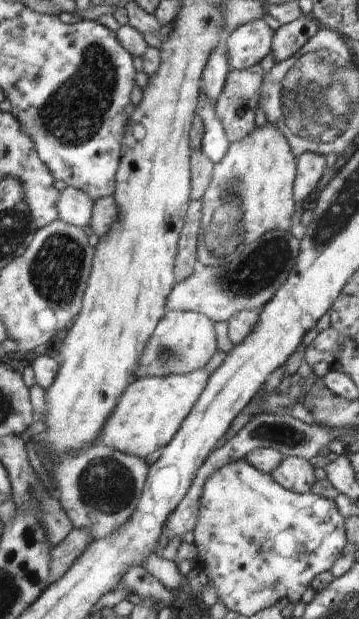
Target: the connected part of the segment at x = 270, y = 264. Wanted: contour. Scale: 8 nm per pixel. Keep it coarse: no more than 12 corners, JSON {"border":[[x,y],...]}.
{"border":[[267,231],[220,267],[195,265],[167,311],[214,323],[262,309],[300,240]]}

